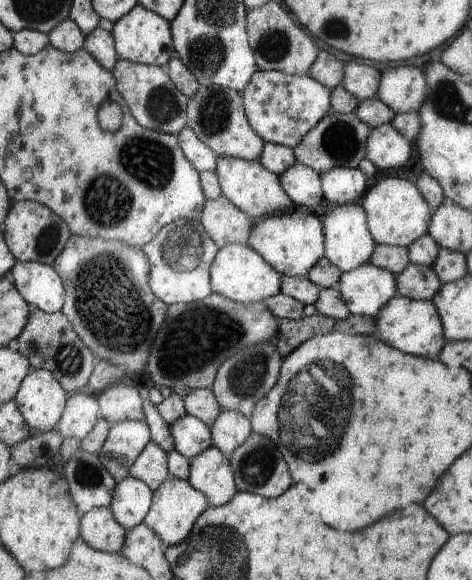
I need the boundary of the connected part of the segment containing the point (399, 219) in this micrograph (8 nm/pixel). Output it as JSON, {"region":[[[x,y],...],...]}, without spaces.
{"region":[[[374,179],[358,203],[367,216],[367,225],[374,242],[408,248],[416,239],[429,233],[433,213],[420,191],[406,179]]]}

